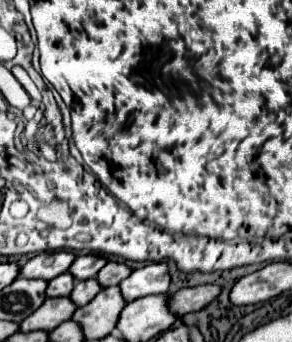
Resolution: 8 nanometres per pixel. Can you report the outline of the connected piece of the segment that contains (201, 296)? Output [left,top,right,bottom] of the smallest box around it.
[169,284,221,316]

